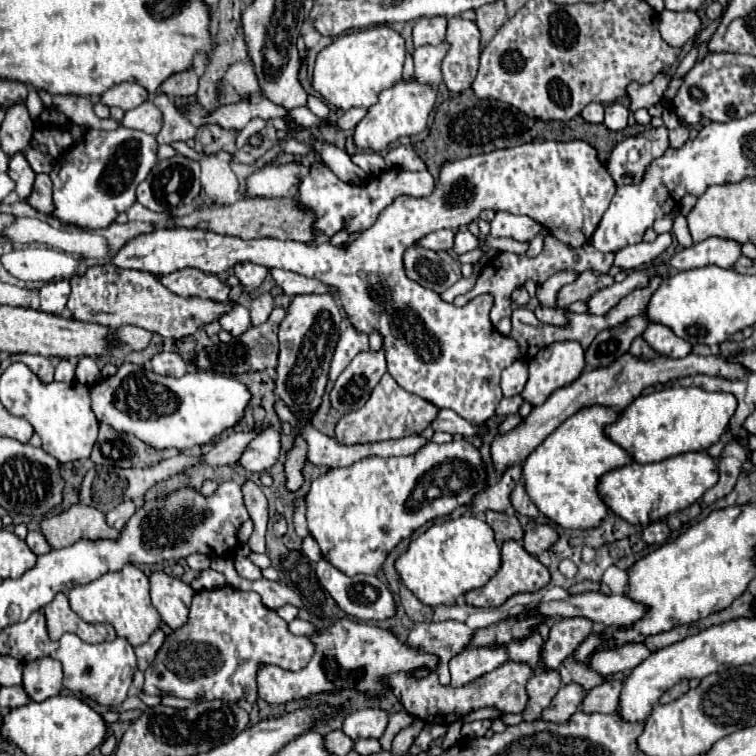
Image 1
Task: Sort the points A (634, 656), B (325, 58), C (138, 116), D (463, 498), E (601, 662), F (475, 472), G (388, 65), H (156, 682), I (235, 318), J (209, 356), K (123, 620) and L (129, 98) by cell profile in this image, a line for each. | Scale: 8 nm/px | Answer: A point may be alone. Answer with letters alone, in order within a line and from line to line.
A E
B G
C
D F
H
I
J
K
L

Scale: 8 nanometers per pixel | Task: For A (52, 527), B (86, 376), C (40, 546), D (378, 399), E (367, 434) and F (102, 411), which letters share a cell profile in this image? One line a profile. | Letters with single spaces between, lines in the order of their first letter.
A
B
C
D E
F

